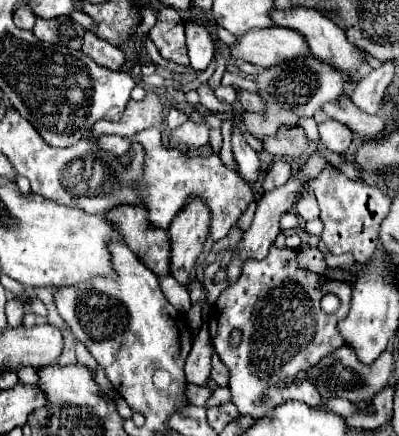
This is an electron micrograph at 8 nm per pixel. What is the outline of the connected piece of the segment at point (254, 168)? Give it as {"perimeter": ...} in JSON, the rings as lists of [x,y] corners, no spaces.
{"perimeter":[[[234,122],[234,128],[232,128],[232,154],[238,164],[238,176],[244,182],[254,184],[260,176],[260,158],[258,158],[258,152],[252,150],[250,144],[242,138],[238,122]]]}

